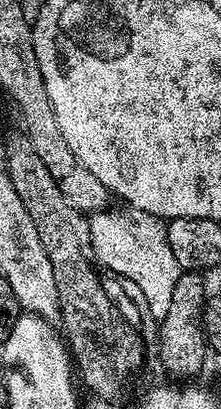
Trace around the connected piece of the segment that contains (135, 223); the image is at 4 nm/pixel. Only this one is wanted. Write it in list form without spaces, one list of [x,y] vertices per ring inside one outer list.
[[[111,207],[104,212],[90,214],[91,246],[95,260],[114,276],[124,277],[126,281],[141,287],[141,295],[145,295],[145,303],[149,303],[150,316],[161,319],[165,311],[169,311],[173,287],[177,287],[181,272],[167,242],[167,226],[160,218],[143,213],[140,209],[119,208],[123,209]]]

